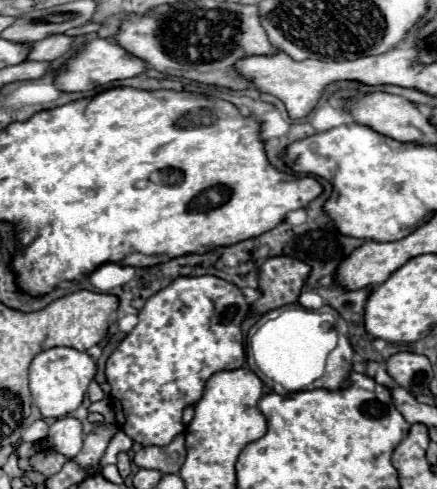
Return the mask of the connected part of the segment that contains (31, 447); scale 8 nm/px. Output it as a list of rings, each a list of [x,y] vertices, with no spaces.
[[[58,418],[50,424],[48,434],[36,442],[23,442],[19,447],[19,457],[29,459],[39,450],[50,448],[72,458],[82,448],[82,424],[76,418]]]

